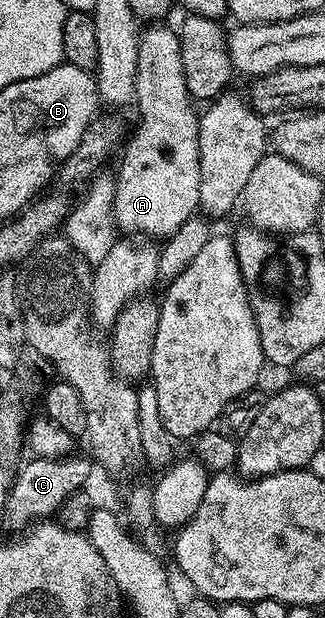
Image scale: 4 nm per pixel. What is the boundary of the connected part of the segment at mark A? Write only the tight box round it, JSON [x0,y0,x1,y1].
[114,23,200,239]

